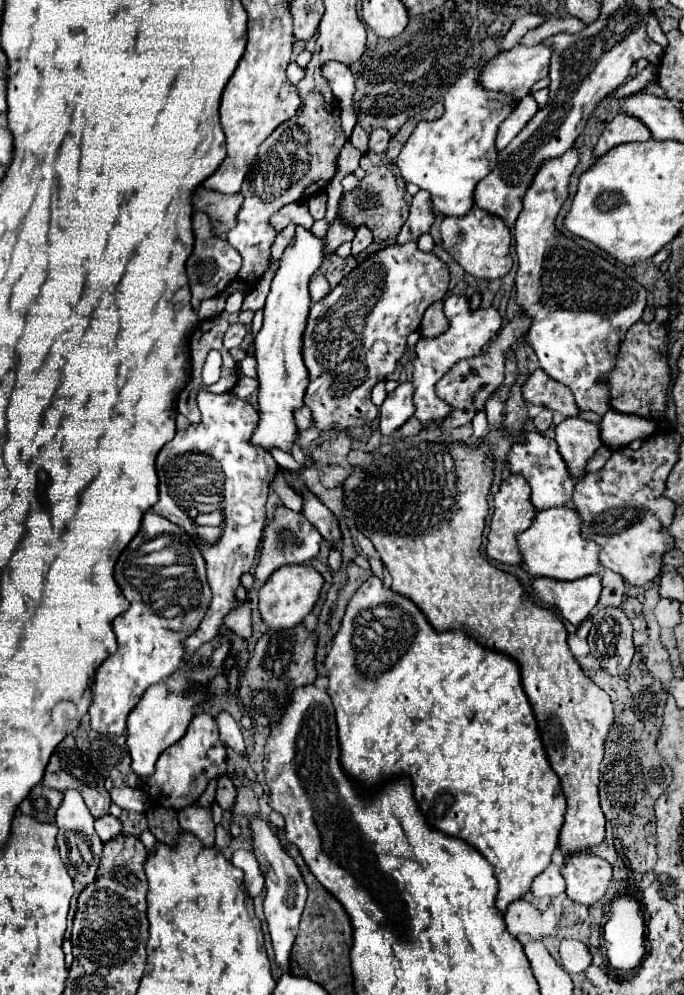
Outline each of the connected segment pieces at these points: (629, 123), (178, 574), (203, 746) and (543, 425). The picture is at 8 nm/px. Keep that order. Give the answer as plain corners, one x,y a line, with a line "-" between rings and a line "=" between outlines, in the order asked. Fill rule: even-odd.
619,113
601,133
593,153
595,157
599,157
609,149
613,149
615,145
631,143
631,141
649,141
649,139
651,139
651,131
647,129
647,125
643,125
635,117
629,117
627,113
=
153,511
143,515
139,533
121,553
115,565
115,581
131,607
113,621
113,633
119,649
97,669
89,715
95,731
121,735
125,731
127,715
139,703
145,689
165,681
181,667
185,655
181,641
185,641
199,627
209,607
211,591
205,579
205,561
191,537
-
161,547
179,549
179,557
173,565
153,567
139,563
139,557
159,551
=
197,713
187,727
187,733
171,745
167,751
161,753
155,775
143,779
143,789
155,799
159,805
167,809
183,809
199,799
205,791
207,783
215,777
227,773
227,751
225,745
219,741
215,719
209,713
=
543,409
543,411
533,419
533,423
535,423
537,431
541,431
541,433
545,433
545,431
549,429
551,421
553,421
553,413
551,413
549,409

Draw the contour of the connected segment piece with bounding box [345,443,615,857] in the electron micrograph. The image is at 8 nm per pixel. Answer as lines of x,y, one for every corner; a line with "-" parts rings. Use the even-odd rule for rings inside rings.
427,443
423,447
413,447
413,449
399,449
399,451
393,451
389,455
377,455
375,463
367,469
355,469
347,479
345,479
345,493
347,493
347,501
345,505
357,515
357,527
359,531
369,537
383,561
383,565
387,567
389,575
393,577
393,583
391,583
391,591
411,599
419,611
425,615
425,619
431,623
431,627
439,633
443,631
463,631
467,633
471,639
475,639
481,647
485,649
491,649
491,651
499,651
507,657
511,657
517,665
519,665
519,671
521,671
521,685
523,685
523,691
525,695
529,697
529,703
533,707
533,715
535,715
535,721
537,721
537,727
539,727
539,737
543,741
543,747
545,747
545,753
547,753
547,759
551,763
551,769
559,775
561,779
561,791
565,795
565,801
567,801
567,811
565,811
565,823
561,827
561,835
559,835
559,847
563,851
565,857
573,855
573,853
579,853
579,851
587,851
595,845
601,845
605,841
605,817
603,817
603,811
599,807
599,793
597,793
597,787
599,787
599,765
603,761
603,745
605,745
605,739
607,739
607,733
609,729
613,727
613,719
615,719
615,713
613,713
613,703
609,699
609,695
599,689
585,673
583,669
579,667
579,663
575,661
575,657
571,655
569,647
567,647
567,631
561,623
561,619
557,619
557,615
551,611
551,609
545,609
545,607
539,607
535,605
523,591
523,587
519,585
519,581
513,577
513,575
507,575
499,569
495,569
493,565
489,565
481,553
479,553
479,545
481,545
481,533
483,533
483,525
485,525
485,517
487,517
487,511
489,511
489,505
487,505
487,493
489,493
489,485
491,485
491,469
493,469
493,463
491,459
487,459
487,447
479,447
479,445
465,445
465,443
-
381,493
387,495
387,507
385,503
381,503

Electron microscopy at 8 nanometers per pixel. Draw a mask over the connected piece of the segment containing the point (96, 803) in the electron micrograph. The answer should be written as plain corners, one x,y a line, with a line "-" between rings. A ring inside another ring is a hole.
67,735
67,737
57,745
57,749
53,751
51,761
49,761
47,769
45,769
45,777
43,777
43,785
51,787
51,789
57,789
57,791
61,791
61,793
67,791
67,789
79,791
79,793
83,795
83,799
85,799
85,803
87,803
87,807
89,807
89,811
91,811
91,815
93,815
95,819
107,815
107,813
109,813
109,805
111,805
111,797
109,797
109,791
103,787
103,781
105,781
103,775
99,775
99,773
91,767
89,759
77,749
77,745
75,745
75,741
73,741
73,735

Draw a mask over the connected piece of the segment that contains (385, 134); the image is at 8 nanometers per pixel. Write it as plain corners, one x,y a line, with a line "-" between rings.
375,129
371,135
369,135
369,151
373,153
383,153
383,149
387,149
387,143
389,143
391,135
387,129

